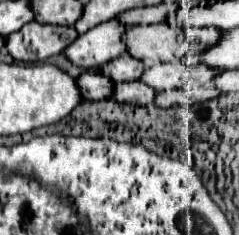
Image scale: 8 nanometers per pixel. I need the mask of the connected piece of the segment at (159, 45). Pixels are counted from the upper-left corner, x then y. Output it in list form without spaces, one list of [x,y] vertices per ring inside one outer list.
[[[166,23],[128,27],[124,33],[124,45],[130,57],[144,63],[180,61],[190,51],[190,43],[186,41],[184,31]]]

